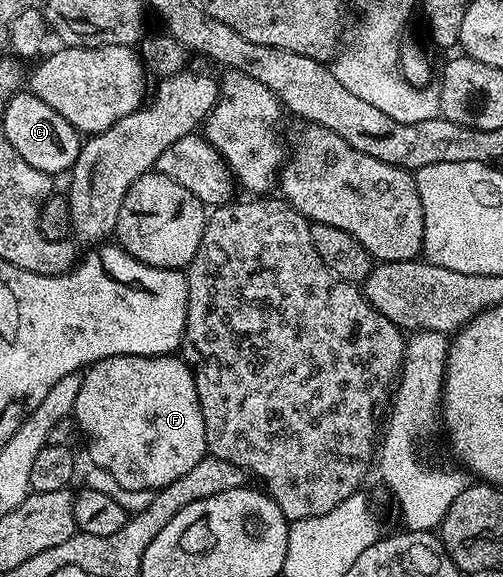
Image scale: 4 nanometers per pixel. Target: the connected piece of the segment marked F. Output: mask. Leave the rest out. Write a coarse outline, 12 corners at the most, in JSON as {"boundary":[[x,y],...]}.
{"boundary":[[175,354],[99,359],[74,408],[91,466],[155,493],[206,455]]}

